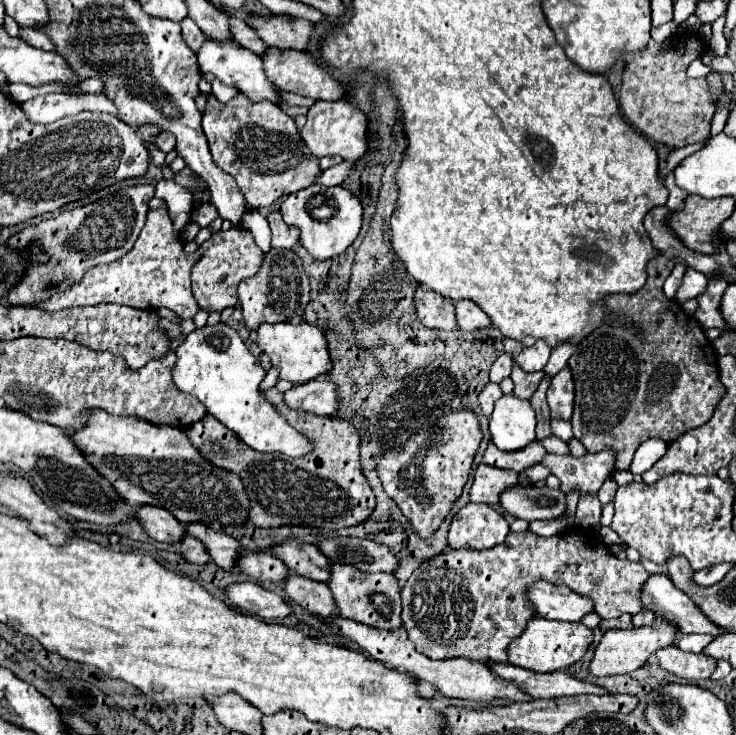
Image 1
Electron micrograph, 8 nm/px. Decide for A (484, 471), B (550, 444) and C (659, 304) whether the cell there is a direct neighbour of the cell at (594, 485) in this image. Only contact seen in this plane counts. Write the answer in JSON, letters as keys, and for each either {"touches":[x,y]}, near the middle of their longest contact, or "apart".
{"A":"apart","B":{"touches":[558,454]},"C":{"touches":[604,449]}}

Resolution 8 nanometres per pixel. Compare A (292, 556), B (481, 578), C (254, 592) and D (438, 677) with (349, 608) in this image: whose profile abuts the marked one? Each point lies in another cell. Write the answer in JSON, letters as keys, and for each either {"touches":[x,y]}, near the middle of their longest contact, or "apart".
{"A":{"touches":[329,572]},"B":{"touches":[401,608]},"C":"apart","D":{"touches":[370,626]}}

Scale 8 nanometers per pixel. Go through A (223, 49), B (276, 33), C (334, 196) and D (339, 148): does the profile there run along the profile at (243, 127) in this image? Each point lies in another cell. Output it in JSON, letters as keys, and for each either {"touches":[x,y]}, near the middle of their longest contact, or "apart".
{"A":{"touches":[260,101]},"B":"apart","C":{"touches":[303,188]},"D":{"touches":[307,146]}}

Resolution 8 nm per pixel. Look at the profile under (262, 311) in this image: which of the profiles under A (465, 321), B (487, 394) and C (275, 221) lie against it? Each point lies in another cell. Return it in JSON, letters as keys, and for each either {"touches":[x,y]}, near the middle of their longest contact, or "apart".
{"A":"apart","B":"apart","C":{"touches":[281,248]}}

